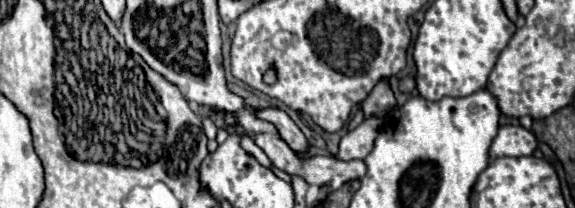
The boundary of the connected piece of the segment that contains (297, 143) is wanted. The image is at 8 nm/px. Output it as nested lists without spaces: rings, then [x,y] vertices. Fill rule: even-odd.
[[[268,108],[268,110],[258,110],[258,116],[262,120],[272,122],[280,136],[288,142],[288,146],[296,152],[296,154],[308,154],[308,140],[302,134],[302,130],[292,122],[292,118],[284,112],[284,110],[276,110],[276,108]]]

